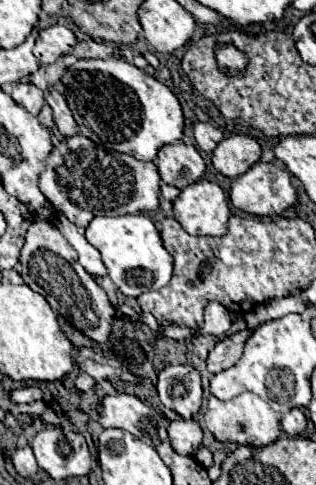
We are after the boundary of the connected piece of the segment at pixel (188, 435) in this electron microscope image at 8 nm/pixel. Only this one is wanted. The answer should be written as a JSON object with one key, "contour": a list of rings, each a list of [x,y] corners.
{"contour":[[[178,420],[170,422],[168,438],[172,448],[182,456],[194,456],[198,446],[202,444],[202,428],[194,420]]]}

